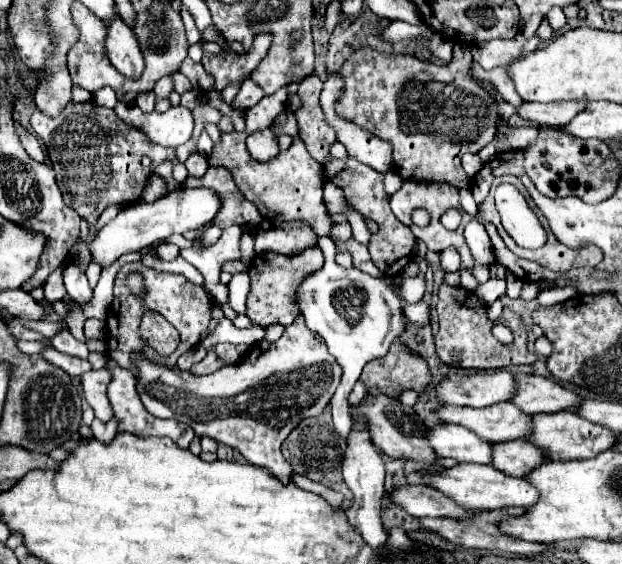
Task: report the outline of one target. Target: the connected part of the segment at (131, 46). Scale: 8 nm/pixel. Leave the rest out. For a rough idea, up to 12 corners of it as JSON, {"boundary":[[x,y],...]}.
{"boundary":[[120,16],[108,28],[106,50],[120,74],[138,80],[142,58],[136,34]]}

